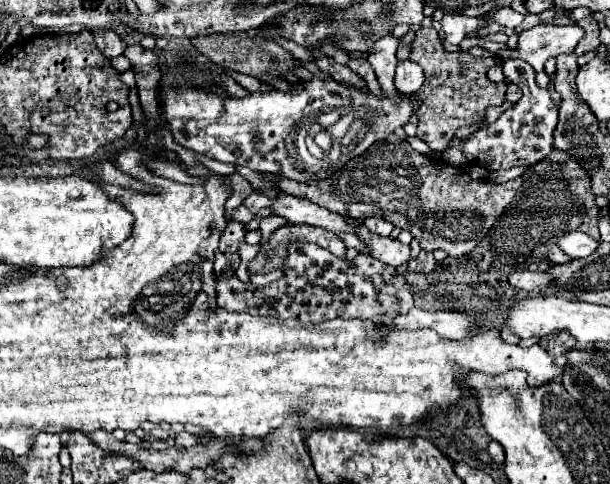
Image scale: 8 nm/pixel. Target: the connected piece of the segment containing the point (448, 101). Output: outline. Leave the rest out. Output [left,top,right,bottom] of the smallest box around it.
[410,28,508,152]

